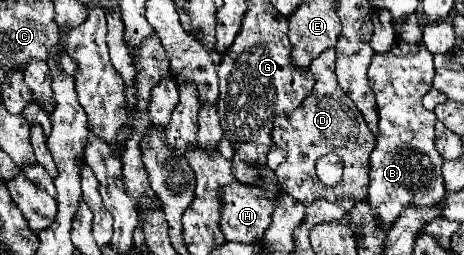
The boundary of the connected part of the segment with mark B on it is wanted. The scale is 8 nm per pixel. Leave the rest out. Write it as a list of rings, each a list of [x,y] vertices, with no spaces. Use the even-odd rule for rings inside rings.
[[[398,43],[390,53],[374,55],[368,79],[380,115],[380,135],[376,137],[376,149],[370,155],[368,203],[378,227],[388,231],[404,207],[436,205],[446,193],[444,179],[440,175],[444,159],[440,159],[434,145],[436,115],[426,111],[422,105],[422,97],[430,91],[434,79],[432,53],[428,53],[424,43]]]

